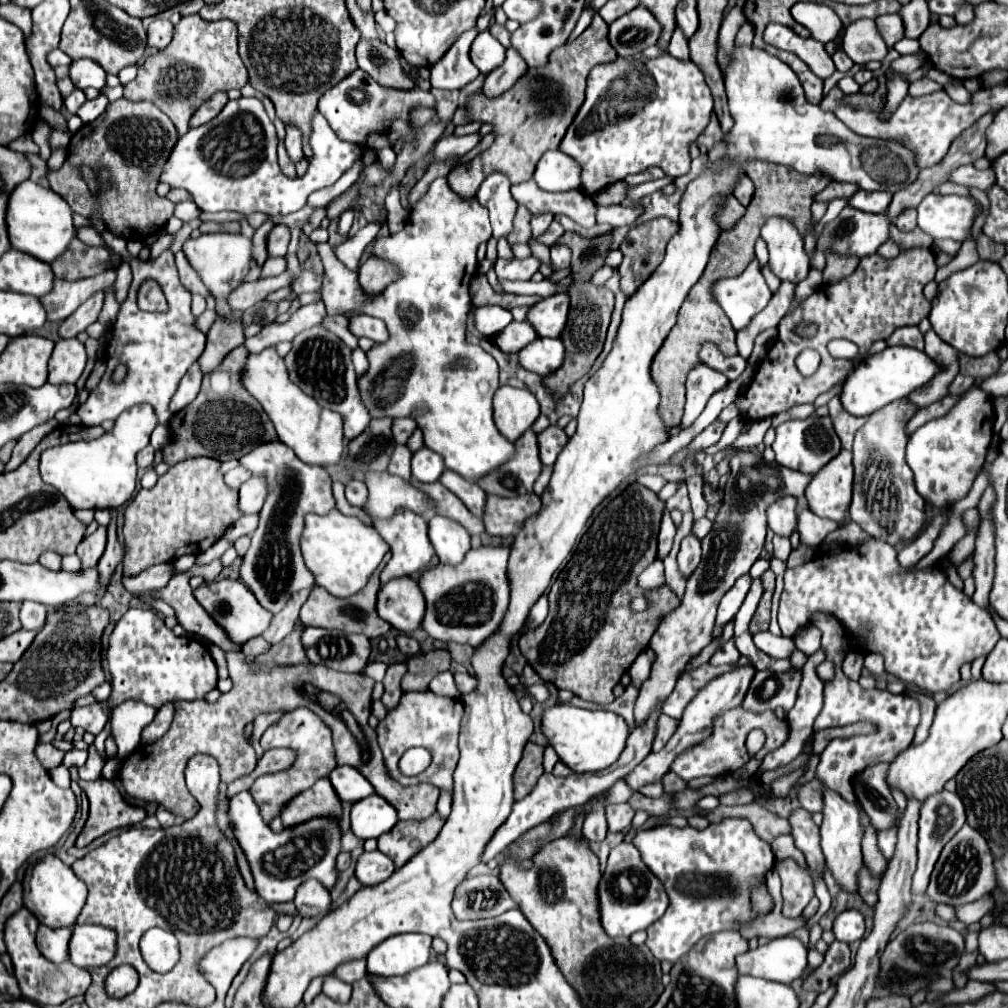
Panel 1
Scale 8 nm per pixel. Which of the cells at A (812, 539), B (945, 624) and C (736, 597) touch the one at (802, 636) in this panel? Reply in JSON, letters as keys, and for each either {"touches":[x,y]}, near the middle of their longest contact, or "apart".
{"A":"apart","B":{"touches":[798,628]},"C":"apart"}

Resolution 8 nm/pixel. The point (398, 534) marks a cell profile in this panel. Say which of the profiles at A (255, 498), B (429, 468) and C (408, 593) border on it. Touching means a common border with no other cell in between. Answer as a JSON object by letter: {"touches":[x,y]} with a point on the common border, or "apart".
{"A":"apart","B":"apart","C":{"touches":[396,577]}}

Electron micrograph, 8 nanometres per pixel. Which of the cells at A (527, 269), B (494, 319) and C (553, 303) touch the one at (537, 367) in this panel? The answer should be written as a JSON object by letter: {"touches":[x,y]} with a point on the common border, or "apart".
{"A":"apart","B":"apart","C":{"touches":[548,337]}}

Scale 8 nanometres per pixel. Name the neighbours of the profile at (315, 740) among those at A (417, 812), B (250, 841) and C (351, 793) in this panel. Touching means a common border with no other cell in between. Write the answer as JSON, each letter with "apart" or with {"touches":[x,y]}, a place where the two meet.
{"A":{"touches":[327,726]},"B":{"touches":[258,808]},"C":{"touches":[331,769]}}

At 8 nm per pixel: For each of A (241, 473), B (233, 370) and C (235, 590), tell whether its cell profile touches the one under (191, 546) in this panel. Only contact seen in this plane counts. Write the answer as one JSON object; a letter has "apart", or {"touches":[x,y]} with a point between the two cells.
{"A":{"touches":[225,482]},"B":{"touches":[196,456]},"C":"apart"}

